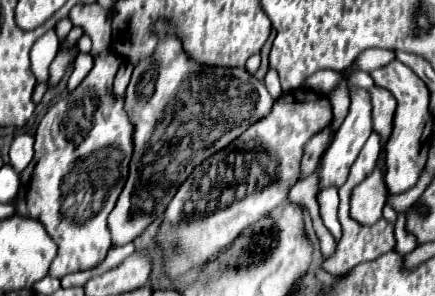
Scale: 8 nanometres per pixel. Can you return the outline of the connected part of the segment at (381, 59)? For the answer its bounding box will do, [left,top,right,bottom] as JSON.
[356,48,394,72]

